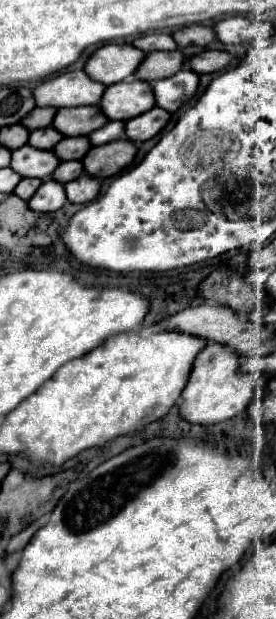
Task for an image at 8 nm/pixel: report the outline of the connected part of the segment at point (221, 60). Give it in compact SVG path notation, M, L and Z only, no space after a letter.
M203 51L189 61L189 67L195 73L215 73L223 71L233 61L233 55L227 51Z

